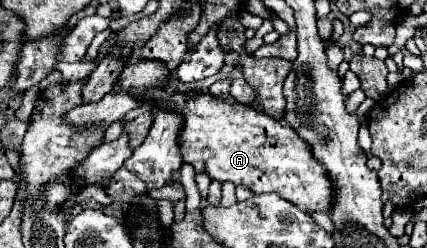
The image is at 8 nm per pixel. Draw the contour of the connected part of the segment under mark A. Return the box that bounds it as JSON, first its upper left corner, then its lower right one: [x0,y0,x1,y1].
[116,60,334,214]

